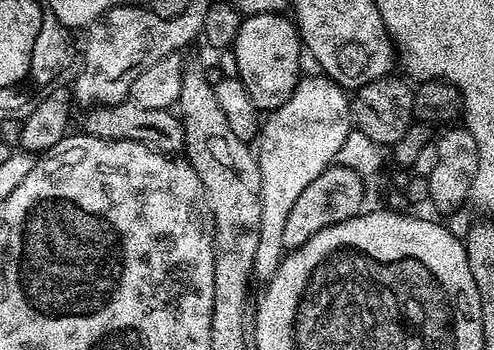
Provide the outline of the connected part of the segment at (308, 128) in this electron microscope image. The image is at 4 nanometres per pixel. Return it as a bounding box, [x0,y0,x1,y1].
[252,73,352,285]

